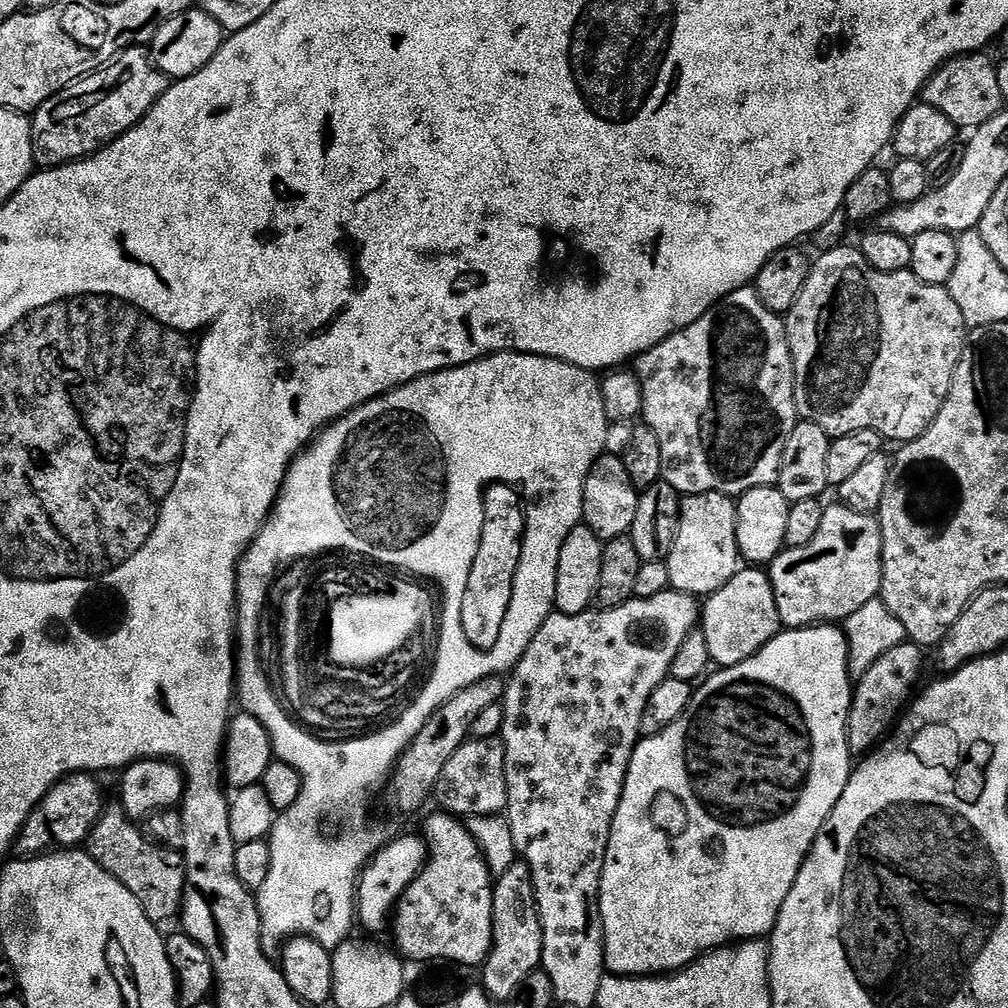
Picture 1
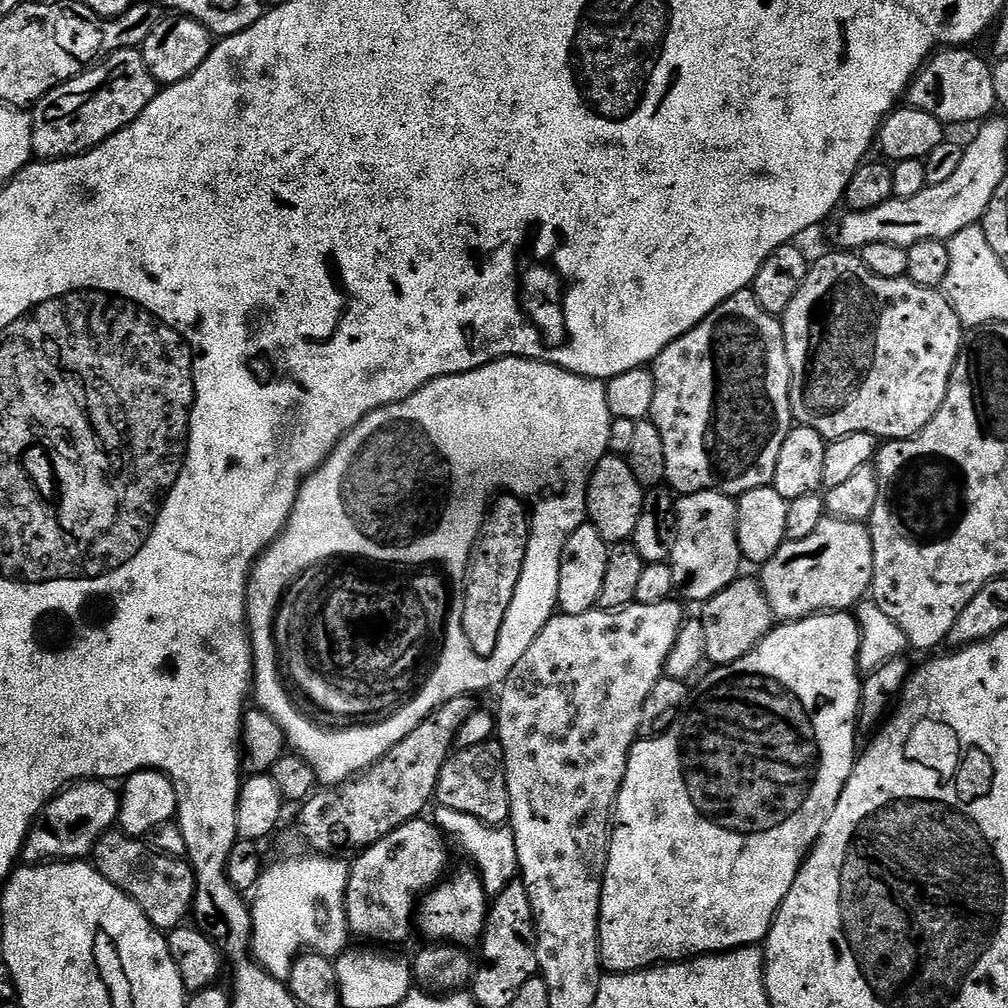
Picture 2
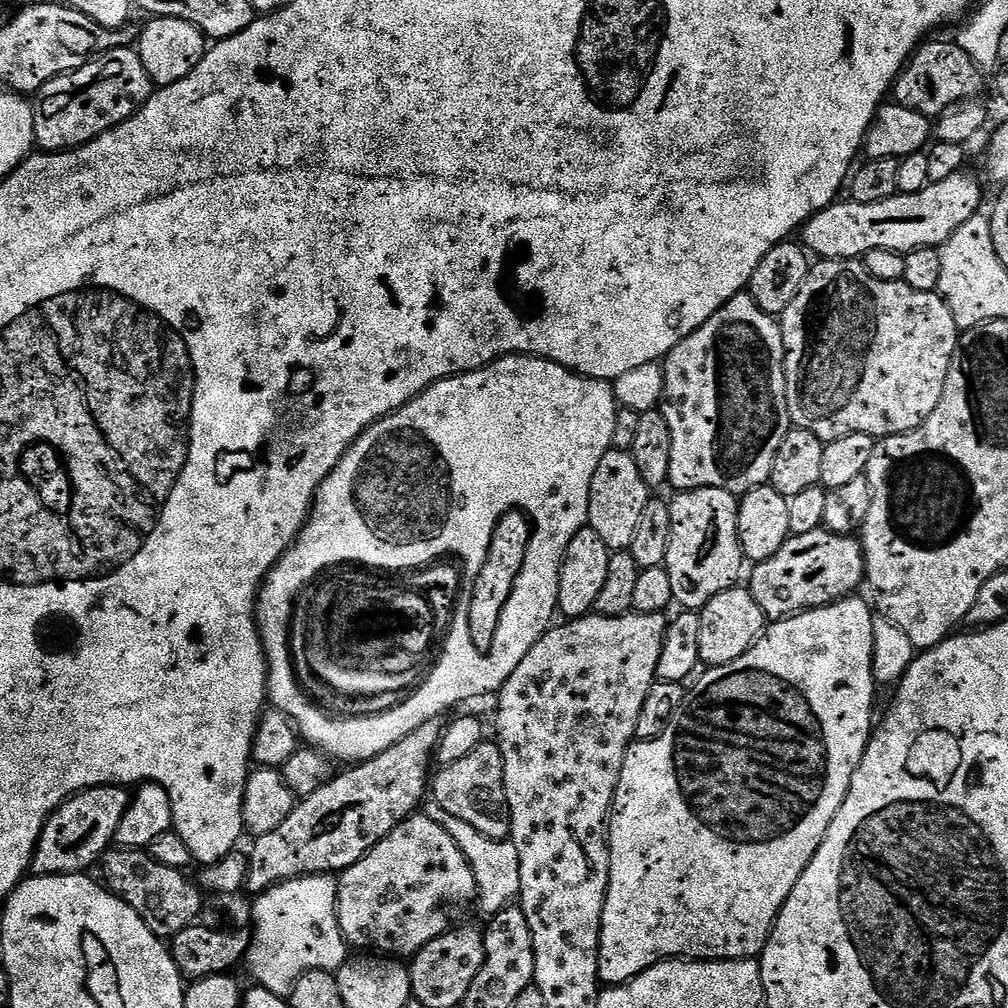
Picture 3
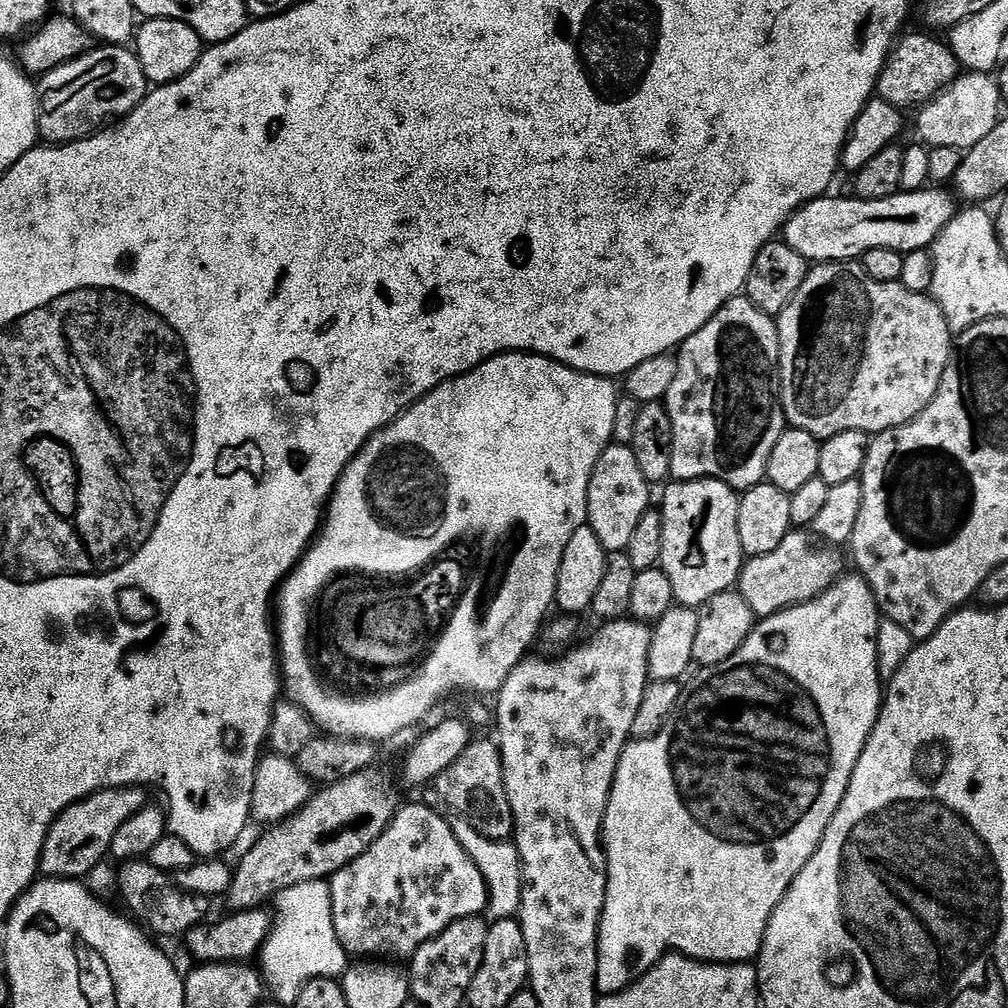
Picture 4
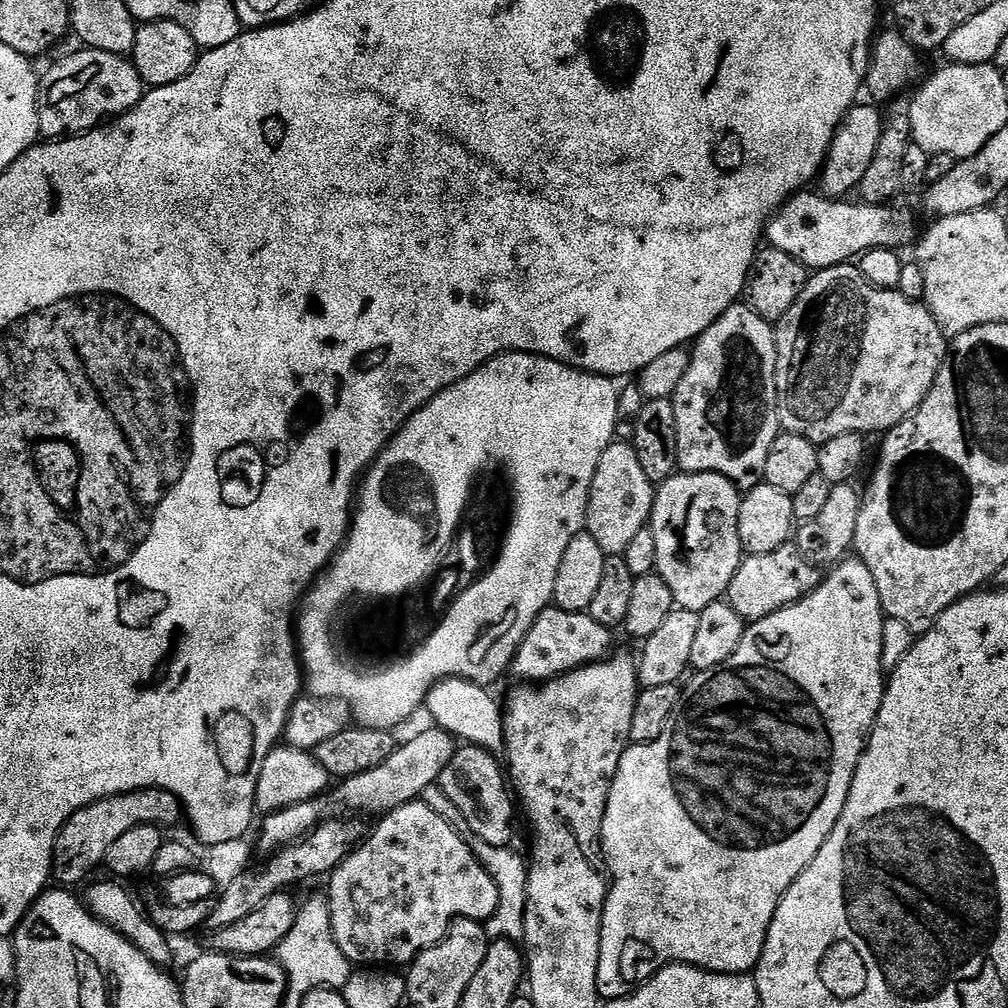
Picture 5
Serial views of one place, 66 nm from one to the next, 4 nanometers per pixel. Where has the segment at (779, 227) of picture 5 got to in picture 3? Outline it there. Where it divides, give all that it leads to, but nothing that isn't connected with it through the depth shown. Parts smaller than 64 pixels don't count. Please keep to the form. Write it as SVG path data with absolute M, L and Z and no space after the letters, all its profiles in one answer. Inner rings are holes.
M968 173L950 174L942 182L929 182L921 192L897 194L882 202L854 204L837 202L815 212L802 229L802 243L809 253L826 260L863 258L870 250L912 252L916 248L939 249L980 208L980 184Z

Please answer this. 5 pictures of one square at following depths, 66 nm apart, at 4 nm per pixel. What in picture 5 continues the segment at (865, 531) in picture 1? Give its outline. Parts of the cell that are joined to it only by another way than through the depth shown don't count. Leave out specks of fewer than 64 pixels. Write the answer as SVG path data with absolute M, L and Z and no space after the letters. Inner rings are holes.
M792 546L779 548L770 554L745 555L730 582L726 599L734 606L734 610L738 610L745 622L755 622L787 608L790 604L796 604L802 597L815 592L822 583L820 572L817 565L811 564Z

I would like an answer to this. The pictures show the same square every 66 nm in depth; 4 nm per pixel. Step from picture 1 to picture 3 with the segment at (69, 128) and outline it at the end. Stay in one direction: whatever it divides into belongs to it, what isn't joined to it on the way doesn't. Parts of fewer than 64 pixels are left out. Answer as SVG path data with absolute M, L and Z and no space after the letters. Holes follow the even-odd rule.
M128 46L112 48L78 70L62 74L40 87L35 93L35 147L46 152L66 152L98 138L106 130L129 120L147 102L154 91L152 79L142 66L139 51Z

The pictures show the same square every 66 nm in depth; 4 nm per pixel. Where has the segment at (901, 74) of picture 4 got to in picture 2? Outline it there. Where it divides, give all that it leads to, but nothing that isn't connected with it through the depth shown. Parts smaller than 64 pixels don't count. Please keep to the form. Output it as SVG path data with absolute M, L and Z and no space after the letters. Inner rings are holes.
M948 46L937 51L928 63L916 73L908 85L906 100L911 107L934 114L945 126L952 124L979 125L997 111L992 73L993 65L984 61L968 46Z

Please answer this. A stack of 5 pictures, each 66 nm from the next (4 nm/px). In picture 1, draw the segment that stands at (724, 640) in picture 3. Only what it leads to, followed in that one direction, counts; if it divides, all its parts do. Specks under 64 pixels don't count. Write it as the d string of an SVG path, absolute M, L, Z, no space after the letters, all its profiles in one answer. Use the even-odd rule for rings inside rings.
M744 566L726 586L722 586L702 604L702 631L710 649L712 664L720 668L738 666L762 650L782 630L774 586L767 571Z

